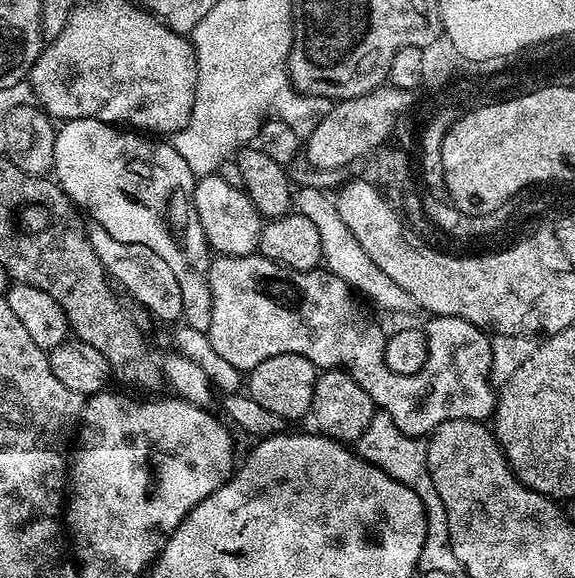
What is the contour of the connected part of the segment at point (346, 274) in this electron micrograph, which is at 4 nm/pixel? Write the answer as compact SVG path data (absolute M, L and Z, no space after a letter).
M303 187L300 191L298 188L293 195L293 207L298 214L309 217L309 221L313 221L313 225L317 225L317 233L321 236L323 263L326 270L330 271L332 275L341 277L341 281L345 281L360 296L368 295L377 306L384 307L387 311L400 311L401 314L407 315L410 311L416 310L413 297L409 297L409 293L405 293L405 289L401 289L389 277L385 277L385 273L381 273L381 269L377 269L377 265L373 265L369 253L365 253L365 249L361 249L357 237L353 237L353 233L349 233L349 225L345 225L345 221L341 221L341 213L337 213L335 200L330 194L327 196L325 192L318 191L315 187Z

